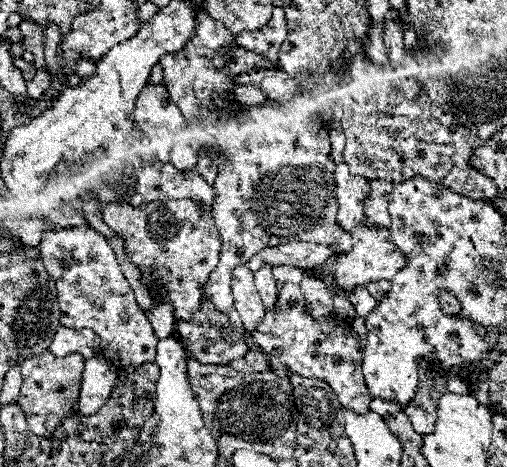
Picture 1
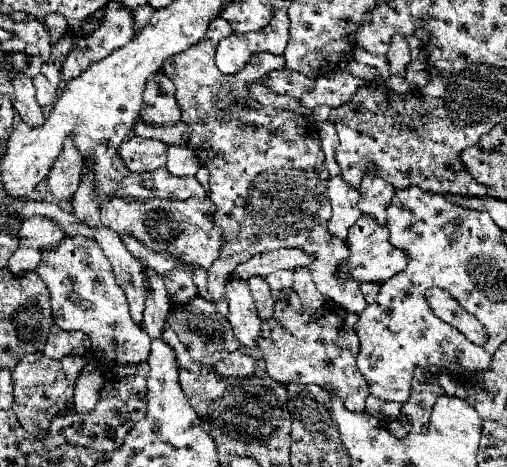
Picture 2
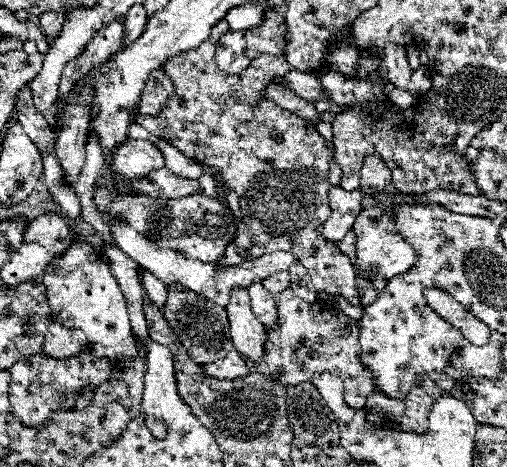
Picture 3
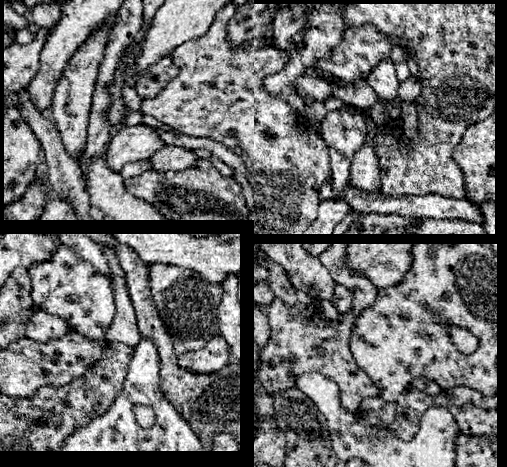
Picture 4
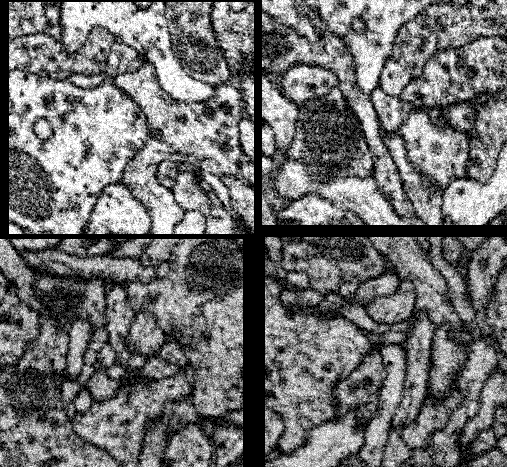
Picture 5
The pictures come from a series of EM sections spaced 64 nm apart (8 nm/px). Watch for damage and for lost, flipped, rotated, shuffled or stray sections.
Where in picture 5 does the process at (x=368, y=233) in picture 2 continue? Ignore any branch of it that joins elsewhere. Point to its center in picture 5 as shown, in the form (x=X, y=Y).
(x=118, y=220)

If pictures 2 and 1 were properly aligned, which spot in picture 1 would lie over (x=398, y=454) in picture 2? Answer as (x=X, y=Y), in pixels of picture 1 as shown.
(x=404, y=451)

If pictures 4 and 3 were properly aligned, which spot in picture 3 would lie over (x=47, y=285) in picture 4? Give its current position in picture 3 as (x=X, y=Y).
(x=65, y=294)

